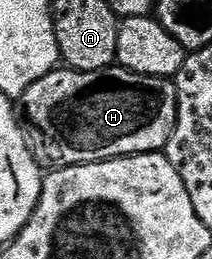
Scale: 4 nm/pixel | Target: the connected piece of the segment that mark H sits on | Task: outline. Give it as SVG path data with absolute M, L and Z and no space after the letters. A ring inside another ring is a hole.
M118 64L109 70L84 74L70 68L56 68L41 76L37 84L33 84L23 93L21 114L29 127L29 142L34 153L44 163L47 161L48 167L80 166L104 162L110 158L128 158L131 154L166 151L167 141L174 134L177 124L179 97L172 79L146 78L140 74L130 74Z

